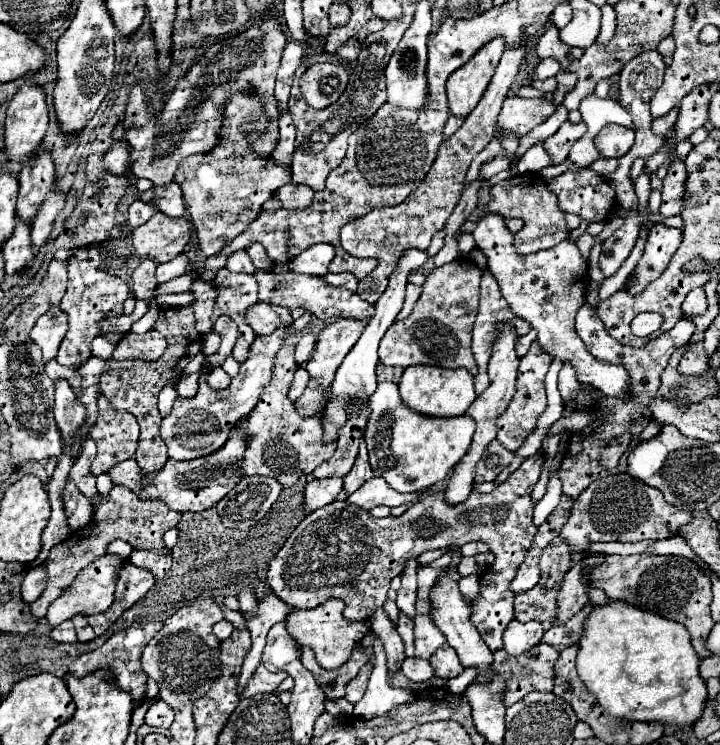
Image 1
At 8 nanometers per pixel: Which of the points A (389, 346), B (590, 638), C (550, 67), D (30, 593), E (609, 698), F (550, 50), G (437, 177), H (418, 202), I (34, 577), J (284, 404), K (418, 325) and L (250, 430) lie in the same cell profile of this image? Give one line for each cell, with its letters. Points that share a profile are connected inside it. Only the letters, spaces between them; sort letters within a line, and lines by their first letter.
A K
B E
C
D I
F
G H
J L

